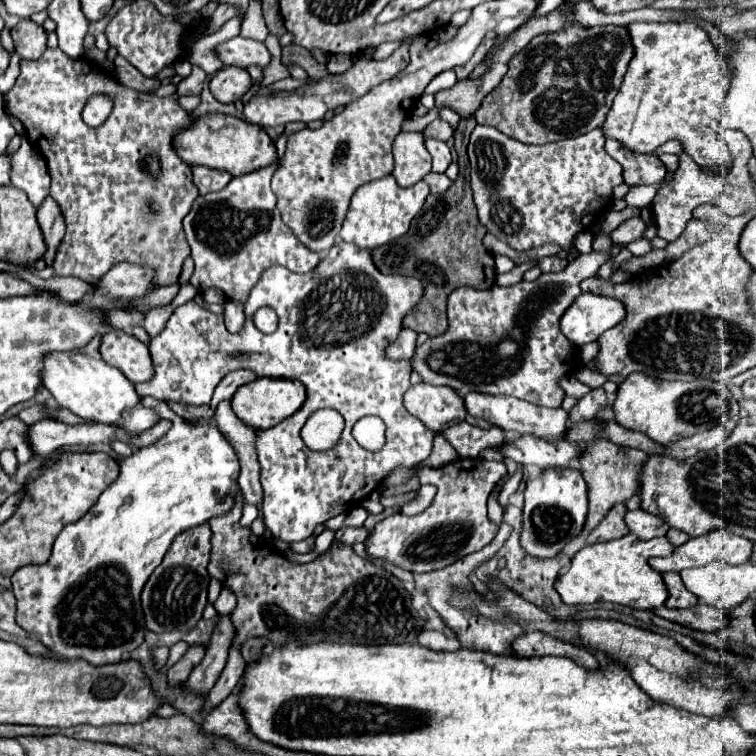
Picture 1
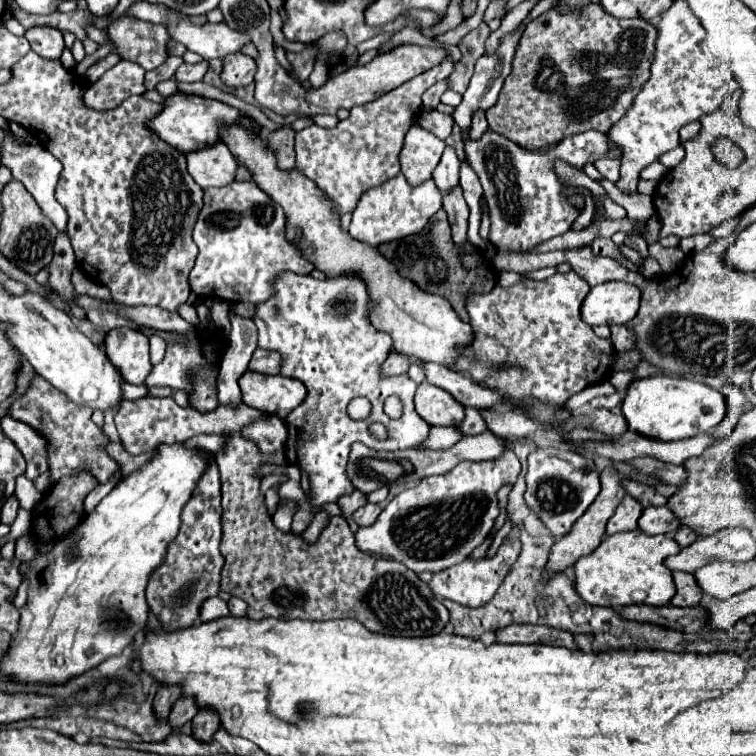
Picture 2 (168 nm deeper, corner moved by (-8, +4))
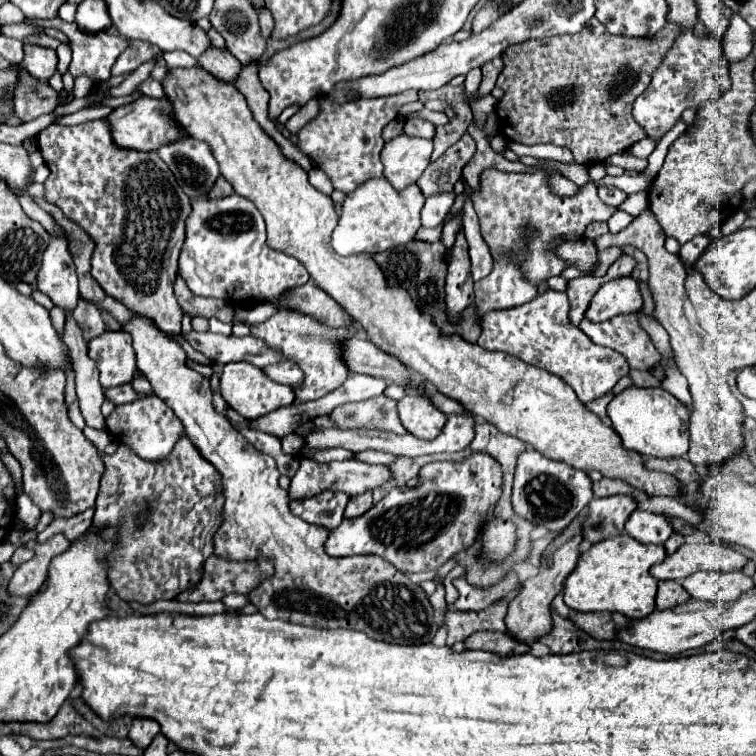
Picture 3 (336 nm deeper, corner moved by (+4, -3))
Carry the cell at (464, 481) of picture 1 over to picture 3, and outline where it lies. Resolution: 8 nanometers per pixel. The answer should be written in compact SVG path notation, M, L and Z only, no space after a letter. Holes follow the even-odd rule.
M470 454L462 462L430 462L422 466L418 474L416 488L394 488L378 504L372 506L364 516L354 520L344 520L334 528L326 540L326 552L330 556L356 556L356 554L374 554L388 560L400 572L436 572L446 564L454 554L470 548L494 512L502 496L502 466L490 454Z

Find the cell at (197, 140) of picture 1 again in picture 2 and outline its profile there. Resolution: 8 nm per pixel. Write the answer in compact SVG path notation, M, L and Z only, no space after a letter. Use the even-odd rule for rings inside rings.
M176 91L176 93L172 93L164 99L162 111L148 121L148 129L154 131L162 141L168 141L168 145L176 147L178 151L188 153L190 149L200 149L204 145L214 145L216 139L218 139L220 123L234 123L234 121L242 121L244 125L258 127L258 123L242 119L238 115L238 109L234 109L230 105L224 105L220 101L214 101L214 99L200 97L200 95L186 95L186 93Z

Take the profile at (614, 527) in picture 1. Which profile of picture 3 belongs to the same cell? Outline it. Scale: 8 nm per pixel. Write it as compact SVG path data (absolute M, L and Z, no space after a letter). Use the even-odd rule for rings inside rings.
M608 496L594 498L588 504L588 518L584 522L584 538L594 542L606 540L610 536L618 536L624 532L624 522L636 510L636 502L630 496Z

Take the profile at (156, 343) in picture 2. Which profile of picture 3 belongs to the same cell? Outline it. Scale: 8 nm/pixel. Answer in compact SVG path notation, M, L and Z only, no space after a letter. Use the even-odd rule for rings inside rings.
M142 374L142 376L138 376L138 378L134 378L134 382L132 382L132 386L138 395L140 396L139 399L148 397L152 395L152 387L150 382L147 380L146 376Z

